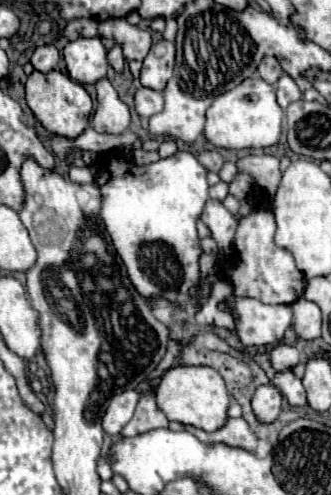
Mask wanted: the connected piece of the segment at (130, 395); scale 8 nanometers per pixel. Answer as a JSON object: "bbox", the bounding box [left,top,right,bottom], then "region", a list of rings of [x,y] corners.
{"bbox":[103,391,139,435],"region":[[[121,391],[117,393],[107,411],[105,411],[105,417],[103,417],[103,429],[105,433],[109,435],[117,435],[121,433],[121,429],[131,421],[133,417],[133,411],[137,407],[137,401],[139,401],[139,393],[137,391]]]}

